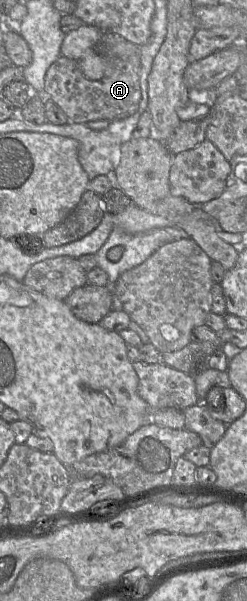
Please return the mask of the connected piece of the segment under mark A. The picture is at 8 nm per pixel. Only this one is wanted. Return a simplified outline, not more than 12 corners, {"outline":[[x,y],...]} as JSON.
{"outline":[[103,31],[106,71],[60,56],[44,93],[69,123],[134,115],[140,46]]}

